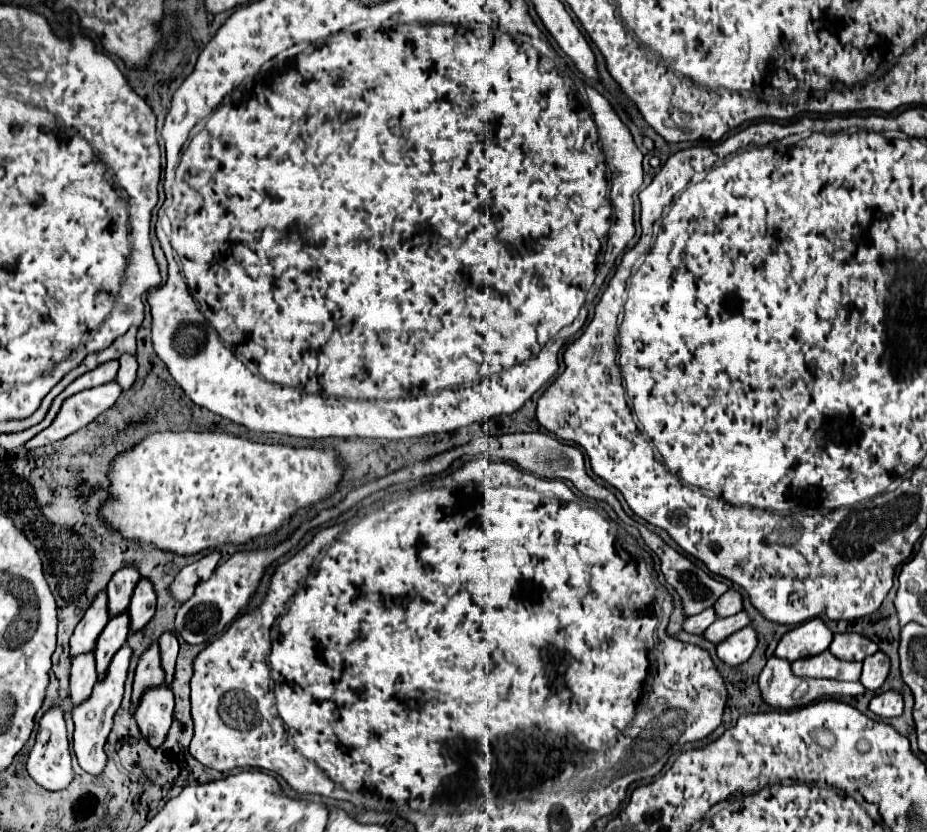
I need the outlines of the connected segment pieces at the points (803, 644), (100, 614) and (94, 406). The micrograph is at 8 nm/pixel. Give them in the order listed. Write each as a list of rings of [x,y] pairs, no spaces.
[[[817,617],[817,619],[797,625],[789,633],[785,633],[775,649],[775,655],[783,657],[787,661],[813,657],[813,655],[819,655],[821,651],[825,651],[831,645],[831,641],[833,641],[831,629]]]
[[[103,591],[103,593],[97,593],[95,601],[91,603],[87,613],[83,615],[79,625],[75,627],[75,633],[71,637],[71,657],[79,655],[79,653],[93,651],[95,643],[97,643],[97,637],[105,629],[107,621],[109,621],[107,591]]]
[[[109,381],[105,385],[71,395],[69,399],[63,401],[63,407],[59,415],[55,417],[55,421],[47,429],[43,429],[39,435],[35,435],[31,441],[27,441],[25,447],[33,449],[33,447],[49,445],[53,441],[65,439],[67,435],[83,429],[85,425],[95,421],[103,411],[113,407],[121,391],[123,389],[119,389],[117,381]]]

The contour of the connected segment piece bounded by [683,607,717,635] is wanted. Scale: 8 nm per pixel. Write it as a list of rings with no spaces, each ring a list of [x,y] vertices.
[[[711,607],[711,609],[705,609],[705,611],[699,613],[699,615],[691,615],[691,617],[687,617],[687,621],[683,623],[683,631],[701,635],[701,633],[703,633],[715,619],[717,619],[715,609],[713,609],[713,607]]]

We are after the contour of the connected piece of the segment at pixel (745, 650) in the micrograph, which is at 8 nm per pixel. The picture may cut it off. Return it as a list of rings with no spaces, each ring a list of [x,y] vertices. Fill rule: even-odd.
[[[749,625],[749,627],[743,627],[739,633],[733,633],[725,641],[721,641],[717,645],[717,655],[727,665],[739,665],[751,657],[755,647],[757,647],[757,633]]]

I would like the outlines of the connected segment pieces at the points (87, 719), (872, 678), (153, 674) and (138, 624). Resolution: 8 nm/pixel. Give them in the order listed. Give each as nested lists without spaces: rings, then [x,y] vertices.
[[[123,645],[115,653],[115,657],[113,657],[113,661],[111,661],[105,677],[95,683],[95,689],[93,689],[89,701],[83,701],[83,705],[77,705],[73,709],[73,723],[75,723],[73,751],[77,755],[77,761],[79,761],[81,769],[85,769],[91,775],[99,775],[103,771],[103,767],[105,767],[105,761],[107,761],[103,745],[105,745],[105,739],[107,739],[107,735],[111,731],[113,715],[119,709],[121,699],[123,699],[123,683],[125,683],[125,677],[127,677],[129,659],[131,659],[131,647]]]
[[[877,651],[863,661],[863,675],[859,681],[863,683],[865,689],[877,691],[889,675],[889,667],[891,667],[889,657],[883,651]]]
[[[151,645],[137,663],[135,683],[133,683],[133,705],[139,703],[139,697],[147,687],[163,685],[163,667],[159,665],[159,645]]]
[[[141,579],[133,591],[131,603],[129,603],[129,617],[131,617],[131,629],[141,629],[149,623],[149,619],[155,613],[155,589],[151,581]]]

